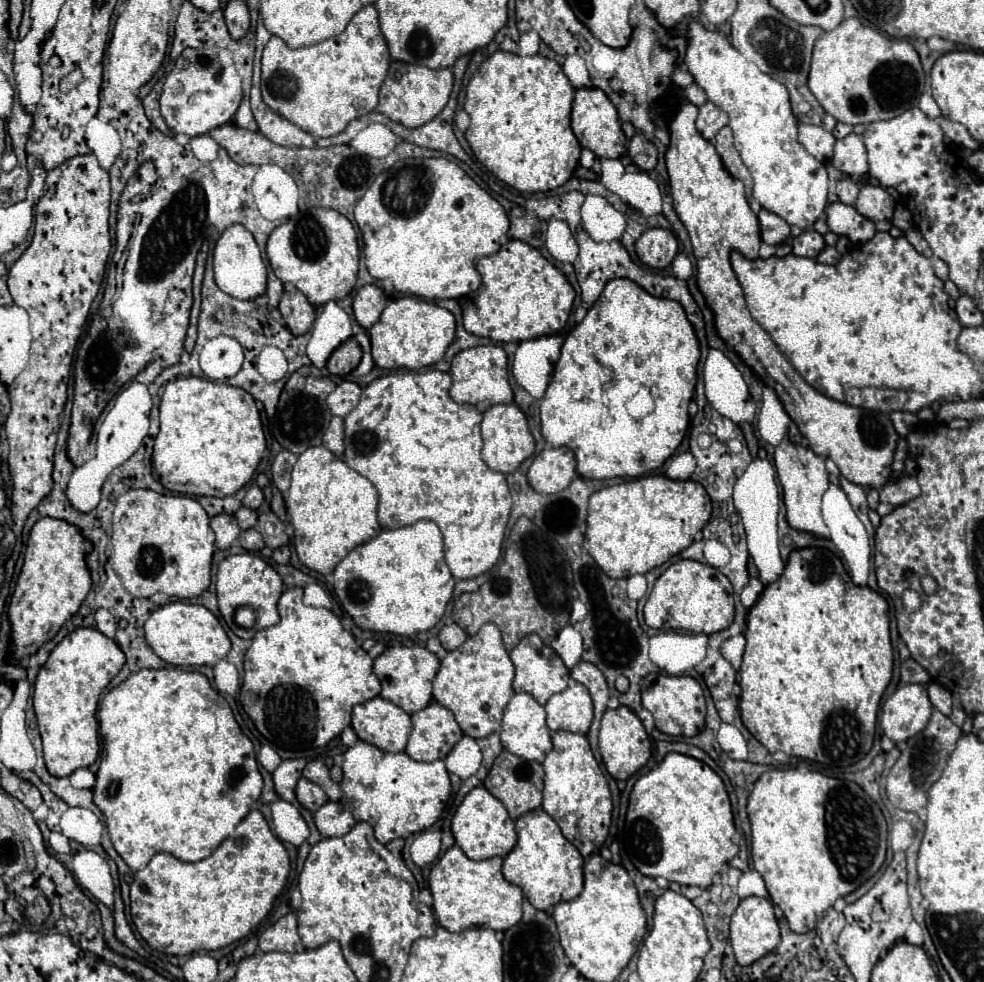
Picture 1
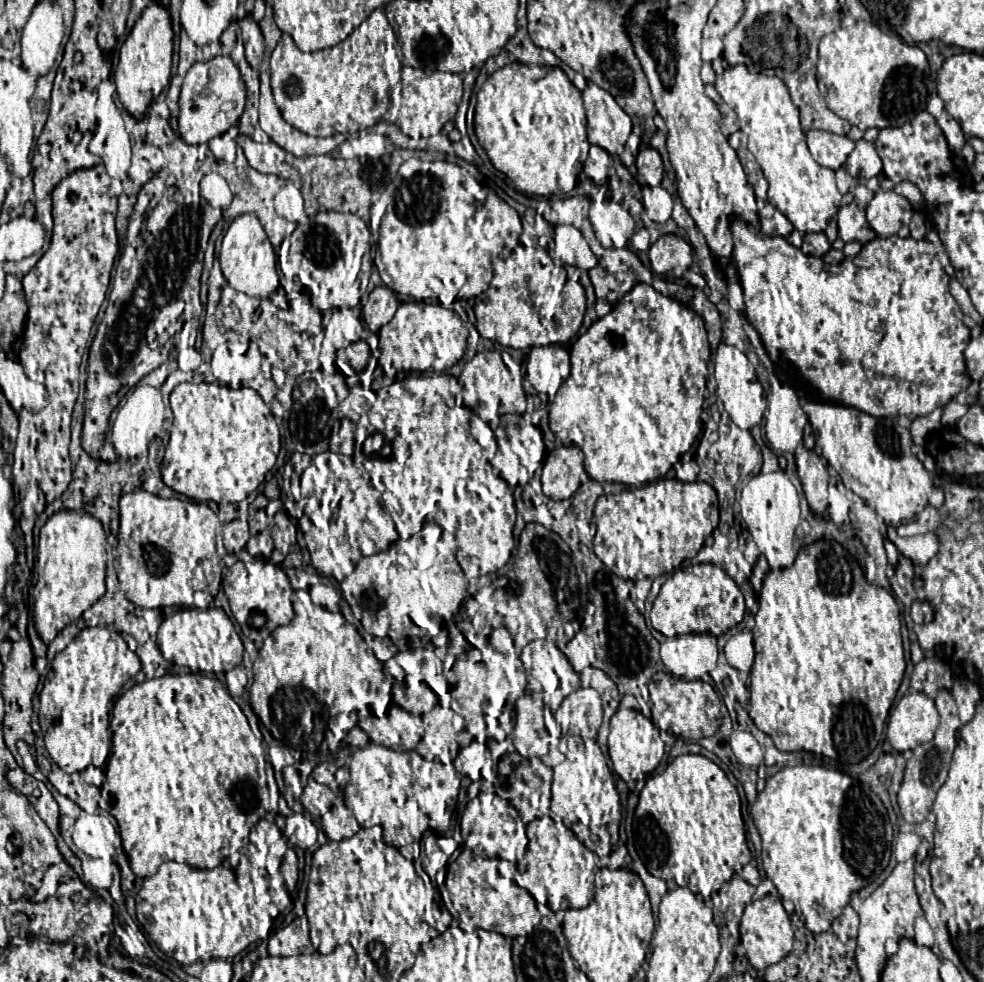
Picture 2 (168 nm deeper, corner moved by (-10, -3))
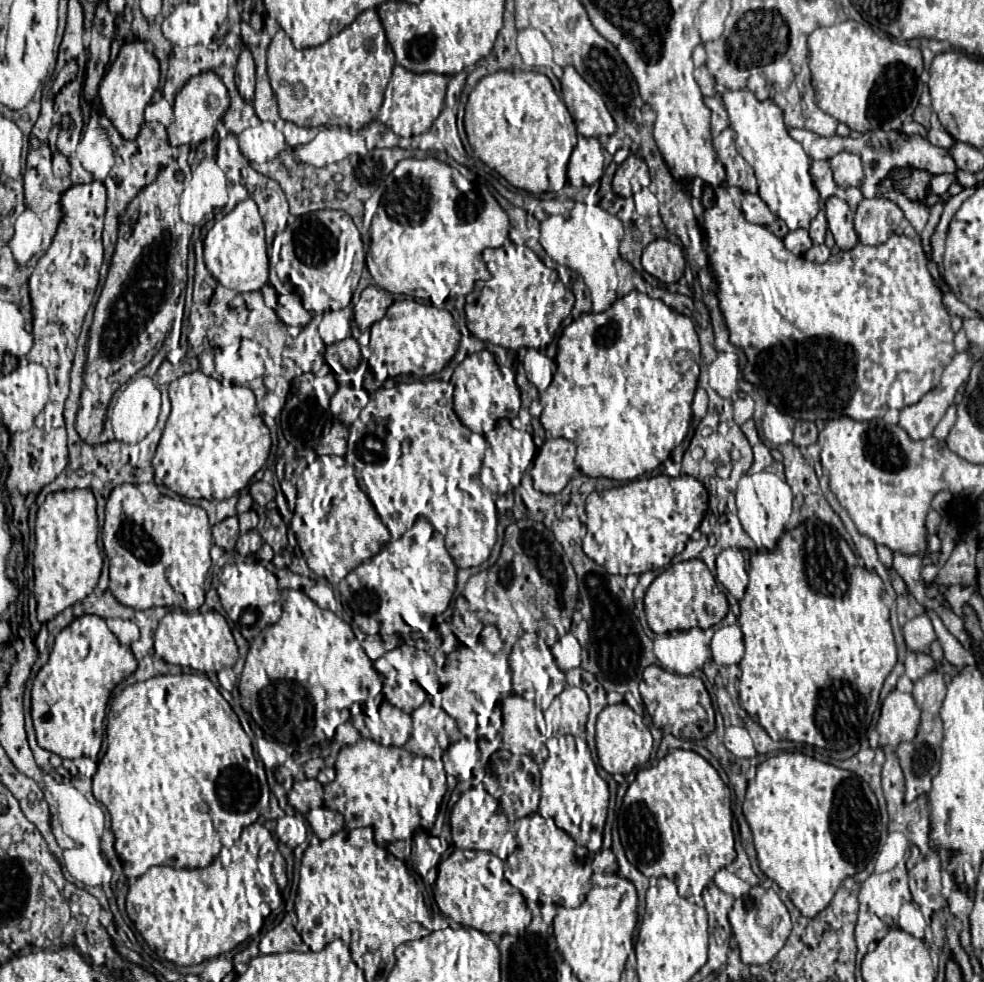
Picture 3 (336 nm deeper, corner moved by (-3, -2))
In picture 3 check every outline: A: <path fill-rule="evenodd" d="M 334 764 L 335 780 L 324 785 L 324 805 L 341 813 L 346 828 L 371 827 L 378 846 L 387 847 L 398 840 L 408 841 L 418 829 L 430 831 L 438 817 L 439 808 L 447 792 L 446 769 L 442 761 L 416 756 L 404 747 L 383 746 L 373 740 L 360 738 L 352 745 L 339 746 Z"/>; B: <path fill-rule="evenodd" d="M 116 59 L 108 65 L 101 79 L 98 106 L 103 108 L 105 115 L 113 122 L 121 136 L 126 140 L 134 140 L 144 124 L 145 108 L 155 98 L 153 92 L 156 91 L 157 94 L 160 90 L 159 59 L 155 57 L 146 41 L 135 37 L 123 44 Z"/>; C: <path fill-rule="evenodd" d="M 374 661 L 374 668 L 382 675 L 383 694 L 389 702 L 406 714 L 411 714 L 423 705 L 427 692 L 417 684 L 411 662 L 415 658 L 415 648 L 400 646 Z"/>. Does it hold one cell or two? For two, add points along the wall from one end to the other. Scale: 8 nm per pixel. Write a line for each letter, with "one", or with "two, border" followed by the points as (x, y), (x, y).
A: one
B: one
C: one

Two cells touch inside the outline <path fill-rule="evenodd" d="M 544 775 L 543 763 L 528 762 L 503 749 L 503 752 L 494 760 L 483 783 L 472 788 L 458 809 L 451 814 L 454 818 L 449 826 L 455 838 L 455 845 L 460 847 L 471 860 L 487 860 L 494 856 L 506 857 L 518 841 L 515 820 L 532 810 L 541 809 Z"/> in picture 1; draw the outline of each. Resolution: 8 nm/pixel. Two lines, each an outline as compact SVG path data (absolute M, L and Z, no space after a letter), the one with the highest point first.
M503 749L503 752L494 760L490 772L482 784L492 796L502 802L510 818L517 820L523 814L541 809L544 775L543 763L528 762L528 760L519 758Z
M483 784L472 788L463 800L458 809L451 814L454 818L452 823L449 823L455 845L471 860L487 860L494 856L506 857L518 841L515 820L510 818L506 807L498 798L492 796Z

